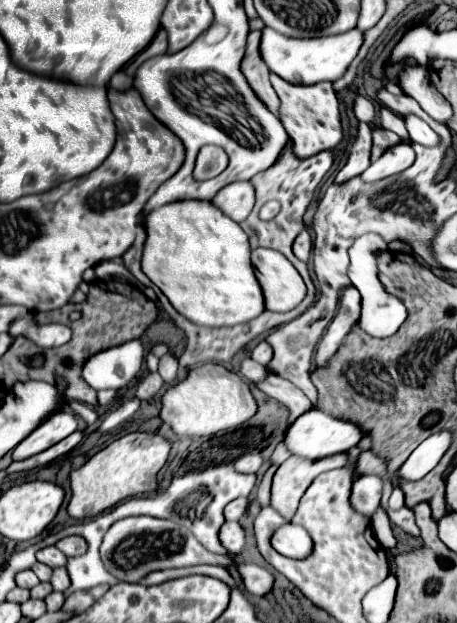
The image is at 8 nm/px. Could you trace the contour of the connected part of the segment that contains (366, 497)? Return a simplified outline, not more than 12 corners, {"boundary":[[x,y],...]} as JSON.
{"boundary":[[360,475],[352,483],[352,507],[372,519],[384,479]]}

